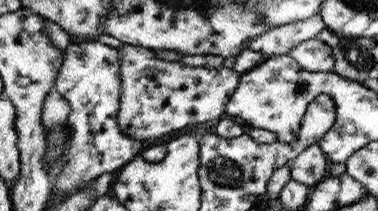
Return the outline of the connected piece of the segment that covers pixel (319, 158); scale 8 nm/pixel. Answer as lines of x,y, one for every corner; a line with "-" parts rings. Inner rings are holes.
318,143
308,145
292,159
291,179
313,188
328,176
331,163

